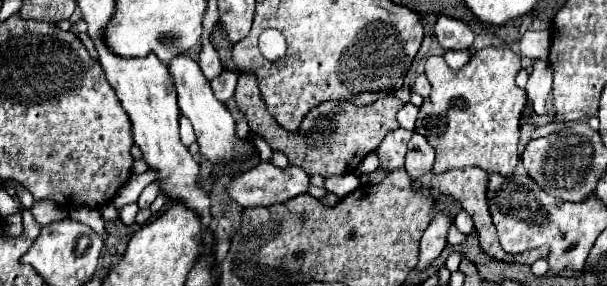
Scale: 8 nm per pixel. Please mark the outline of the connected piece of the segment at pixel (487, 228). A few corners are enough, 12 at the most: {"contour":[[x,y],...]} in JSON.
{"contour":[[482,168],[432,176],[472,216],[480,248],[492,260],[532,264],[548,248],[506,254],[492,224]]}

